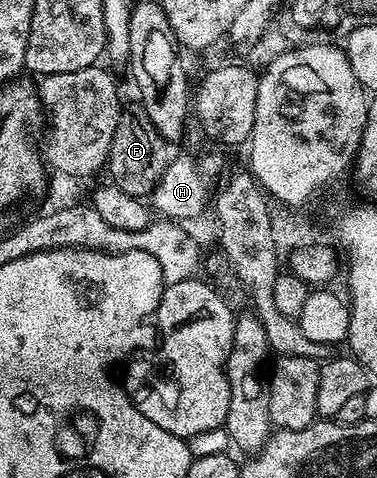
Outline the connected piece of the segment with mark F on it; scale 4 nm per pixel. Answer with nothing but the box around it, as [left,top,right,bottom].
[106,107,172,198]

